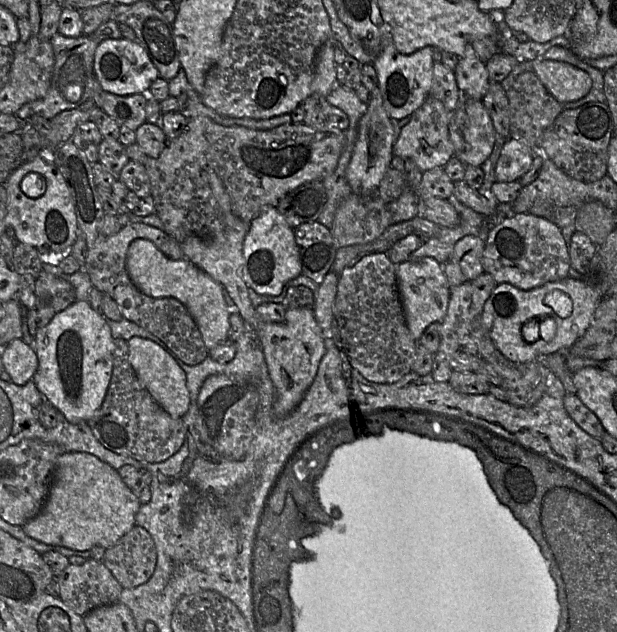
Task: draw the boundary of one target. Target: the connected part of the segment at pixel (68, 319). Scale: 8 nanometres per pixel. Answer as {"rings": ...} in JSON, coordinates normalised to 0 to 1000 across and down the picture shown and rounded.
{"rings":[[[120,476],[113,484],[110,484],[102,492],[92,495],[86,505],[76,513],[73,517],[65,519],[57,533],[57,555],[62,566],[62,584],[53,595],[53,604],[58,614],[73,627],[78,634],[99,652],[104,660],[113,668],[139,668],[165,641],[170,627],[173,623],[173,617],[180,603],[182,585],[183,585],[183,566],[185,566],[185,554],[186,543],[180,528],[180,521],[173,509],[173,505],[160,495],[154,492],[143,476]]]}

